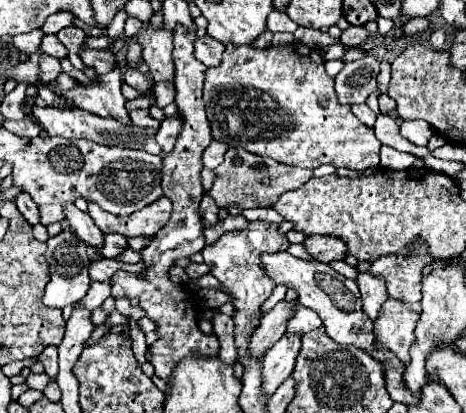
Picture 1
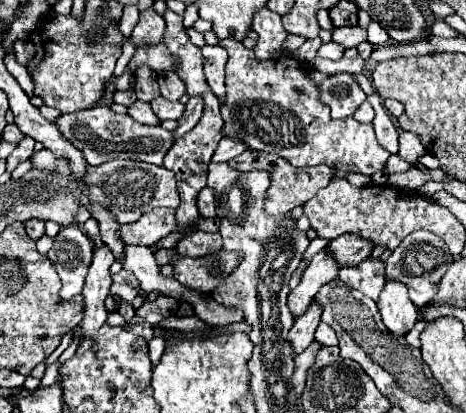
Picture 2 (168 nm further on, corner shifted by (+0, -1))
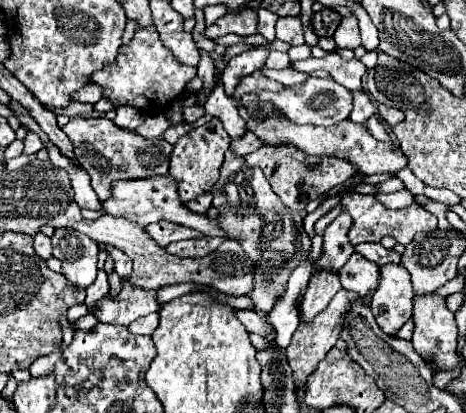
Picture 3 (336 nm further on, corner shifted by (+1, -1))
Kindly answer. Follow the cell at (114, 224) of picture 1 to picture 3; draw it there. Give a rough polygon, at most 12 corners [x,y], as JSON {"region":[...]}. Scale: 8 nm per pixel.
{"region":[[150,223],[144,231],[160,245],[202,237],[200,231],[170,223]]}

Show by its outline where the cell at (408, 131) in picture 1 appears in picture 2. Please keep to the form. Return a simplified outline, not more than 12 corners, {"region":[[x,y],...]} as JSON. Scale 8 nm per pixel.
{"region":[[399,133],[399,157],[417,163],[425,155],[419,137]]}

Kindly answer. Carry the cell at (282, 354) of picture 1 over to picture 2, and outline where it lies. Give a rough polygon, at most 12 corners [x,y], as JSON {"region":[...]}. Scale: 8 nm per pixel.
{"region":[[317,301],[299,315],[289,331],[295,355],[313,341],[323,307]]}

